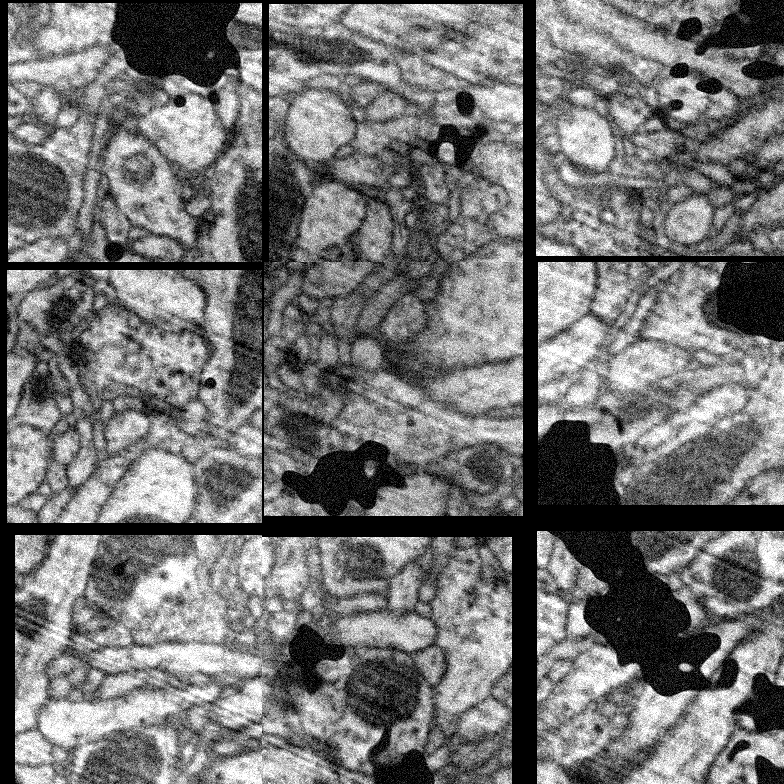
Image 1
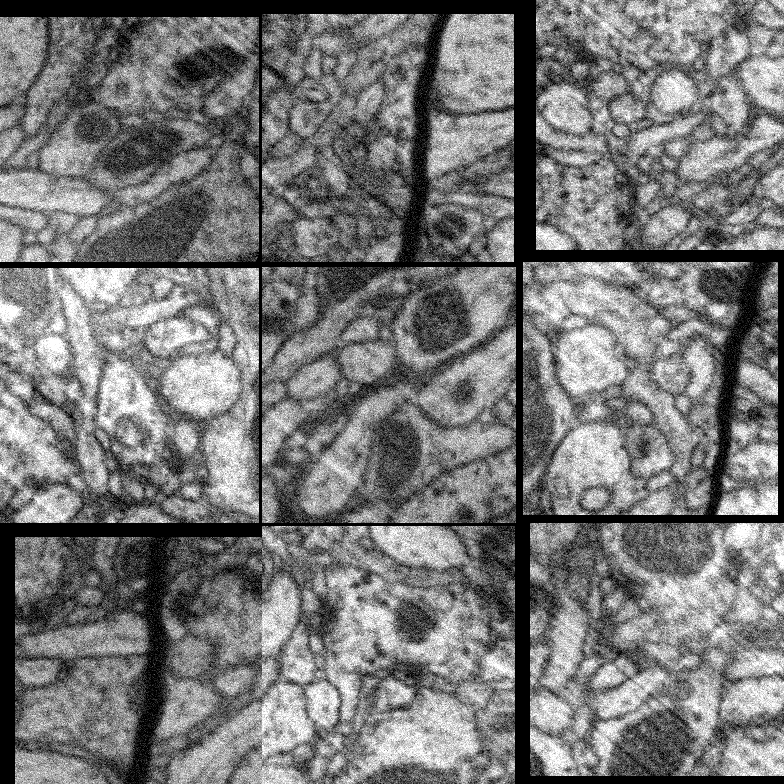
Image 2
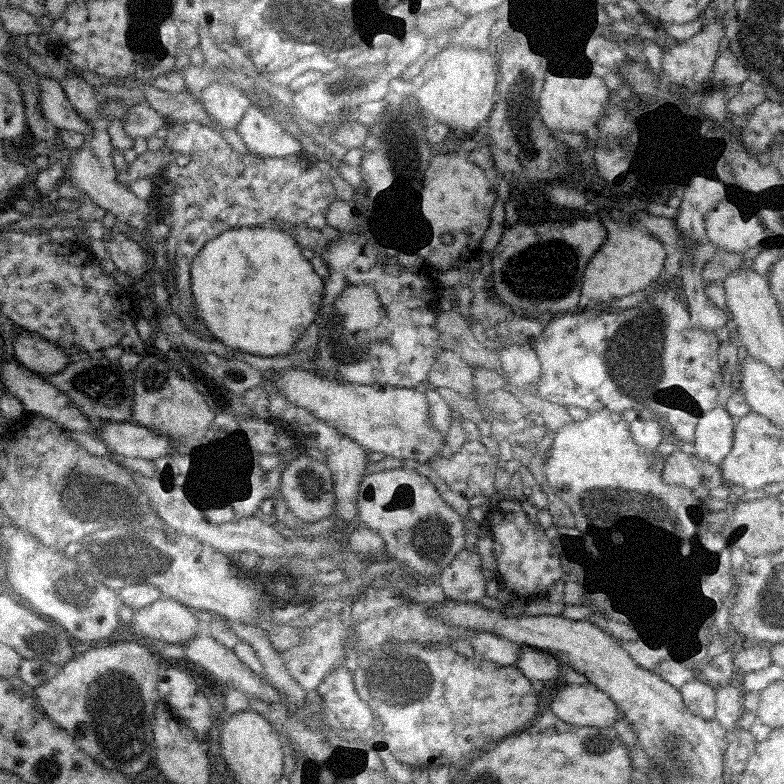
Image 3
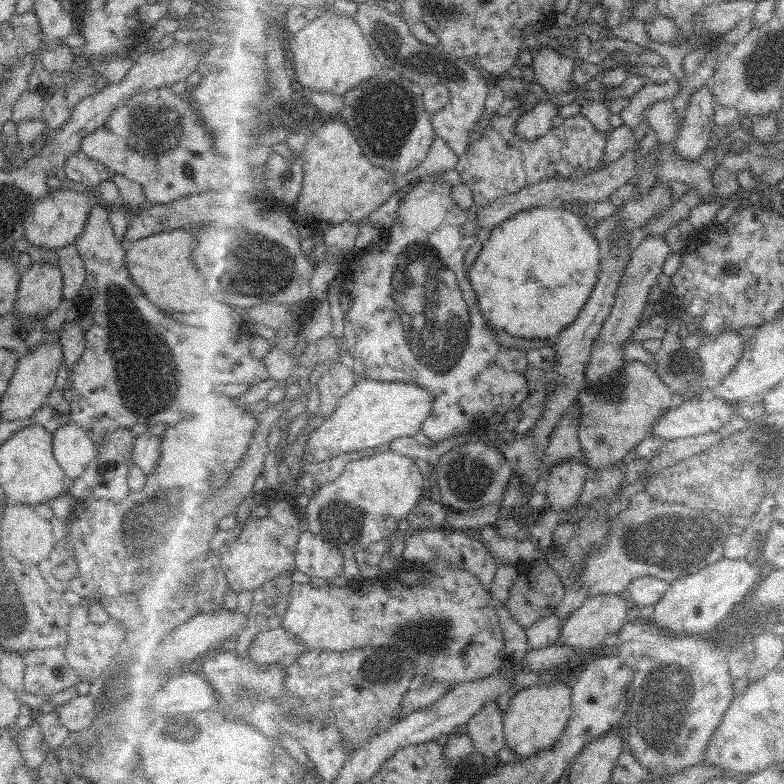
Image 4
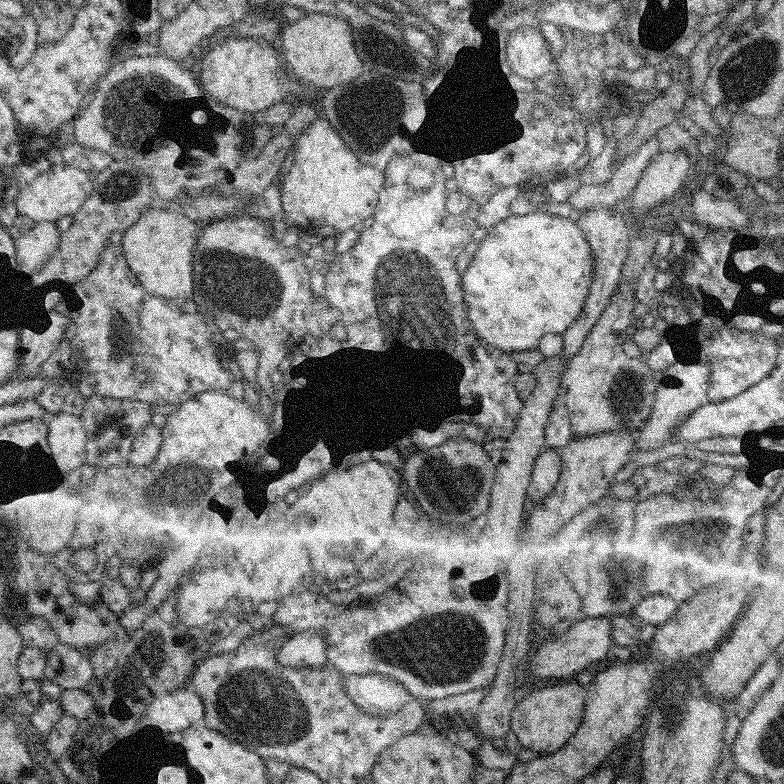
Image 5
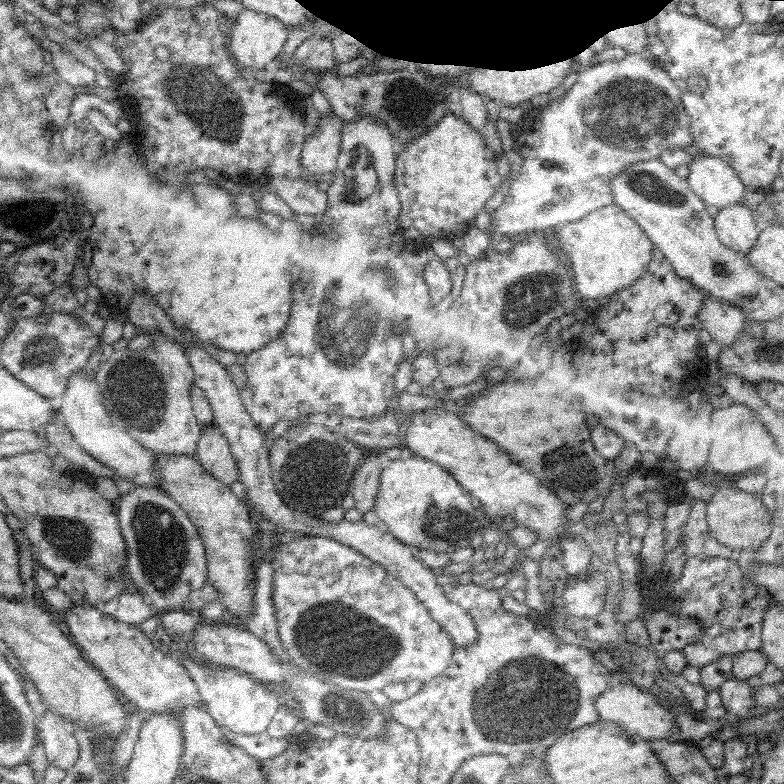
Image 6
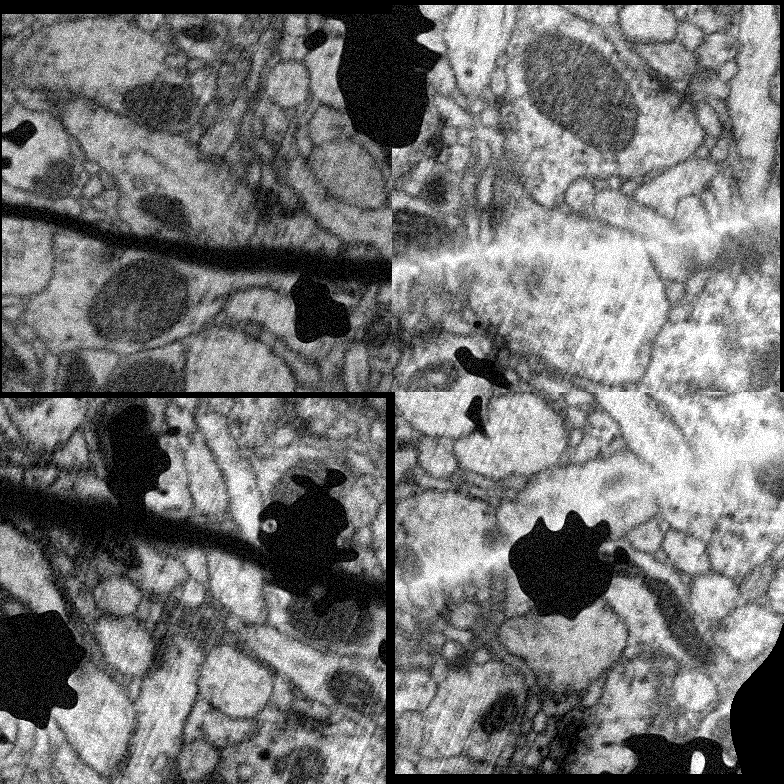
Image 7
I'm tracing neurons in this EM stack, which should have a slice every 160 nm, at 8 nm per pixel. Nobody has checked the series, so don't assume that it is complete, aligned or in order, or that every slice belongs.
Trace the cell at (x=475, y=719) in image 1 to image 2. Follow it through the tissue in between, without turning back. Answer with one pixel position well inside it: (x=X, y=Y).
(x=189, y=705)

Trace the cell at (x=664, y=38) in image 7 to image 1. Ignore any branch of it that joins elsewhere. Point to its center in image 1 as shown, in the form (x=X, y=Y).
(x=589, y=142)

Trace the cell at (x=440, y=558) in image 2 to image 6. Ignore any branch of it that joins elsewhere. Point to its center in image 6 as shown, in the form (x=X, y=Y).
(x=609, y=252)

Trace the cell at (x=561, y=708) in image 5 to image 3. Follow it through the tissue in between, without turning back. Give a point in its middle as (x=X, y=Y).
(x=250, y=747)

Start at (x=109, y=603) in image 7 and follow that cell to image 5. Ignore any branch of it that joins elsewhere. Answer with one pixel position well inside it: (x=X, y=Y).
(x=658, y=609)

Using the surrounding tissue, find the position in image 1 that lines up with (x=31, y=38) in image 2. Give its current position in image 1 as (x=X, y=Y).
(x=585, y=267)

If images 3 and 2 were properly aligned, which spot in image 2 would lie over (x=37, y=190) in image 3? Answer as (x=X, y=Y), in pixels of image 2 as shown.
(x=750, y=177)

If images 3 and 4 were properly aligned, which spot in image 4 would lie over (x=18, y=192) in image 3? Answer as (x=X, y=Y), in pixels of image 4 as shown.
(x=767, y=180)

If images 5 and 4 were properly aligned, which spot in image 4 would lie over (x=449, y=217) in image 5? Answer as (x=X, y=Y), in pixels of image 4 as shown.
(x=463, y=206)

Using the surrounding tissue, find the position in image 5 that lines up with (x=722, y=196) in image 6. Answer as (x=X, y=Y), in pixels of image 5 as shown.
(x=58, y=192)

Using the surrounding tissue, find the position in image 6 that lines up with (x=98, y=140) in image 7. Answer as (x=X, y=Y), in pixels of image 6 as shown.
(x=493, y=488)

